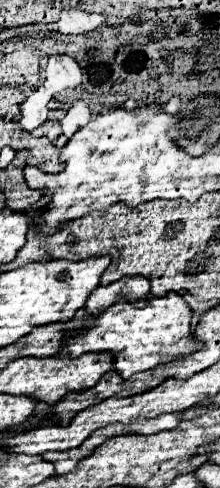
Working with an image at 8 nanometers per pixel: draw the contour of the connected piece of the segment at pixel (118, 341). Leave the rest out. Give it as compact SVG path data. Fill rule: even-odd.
M170 292L168 296L162 296L162 298L154 296L152 302L144 308L138 308L126 300L120 300L116 302L116 306L106 308L98 316L96 326L76 334L74 344L70 344L68 340L66 350L72 358L78 358L86 352L110 350L114 352L114 358L116 358L114 362L116 372L120 372L122 378L130 378L136 372L150 370L152 366L158 366L172 358L200 350L202 342L194 338L190 330L190 318L192 318L192 308L186 304L184 296L178 296L176 292Z

